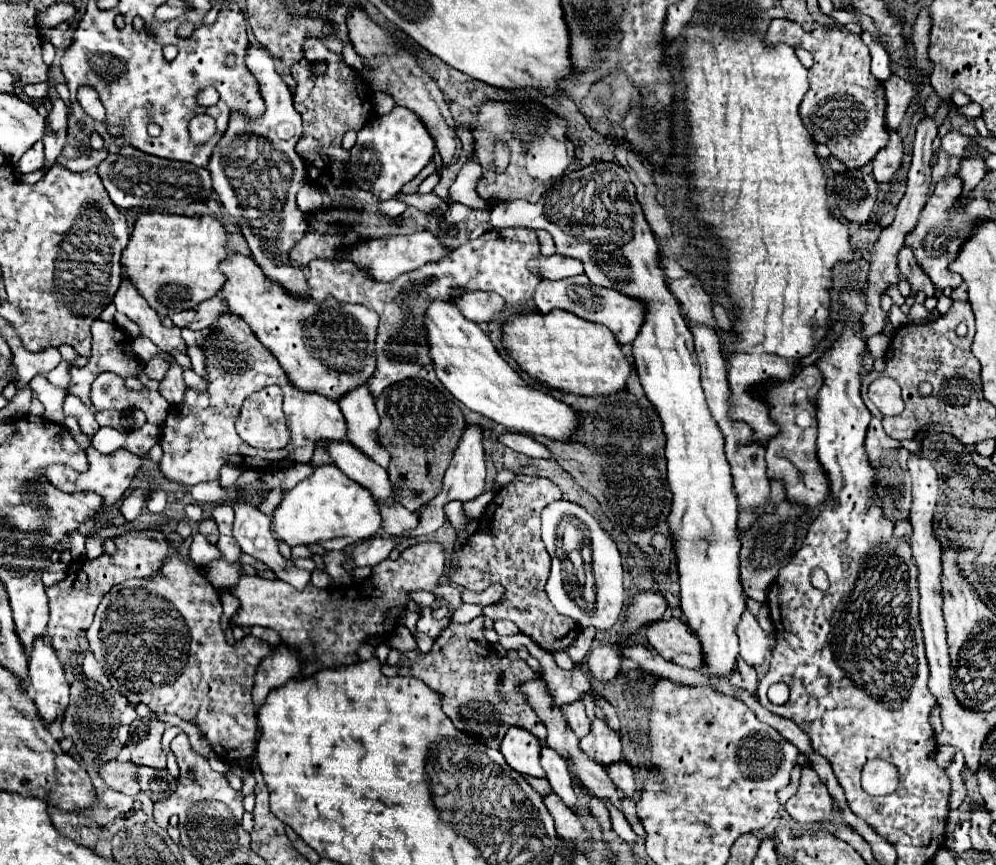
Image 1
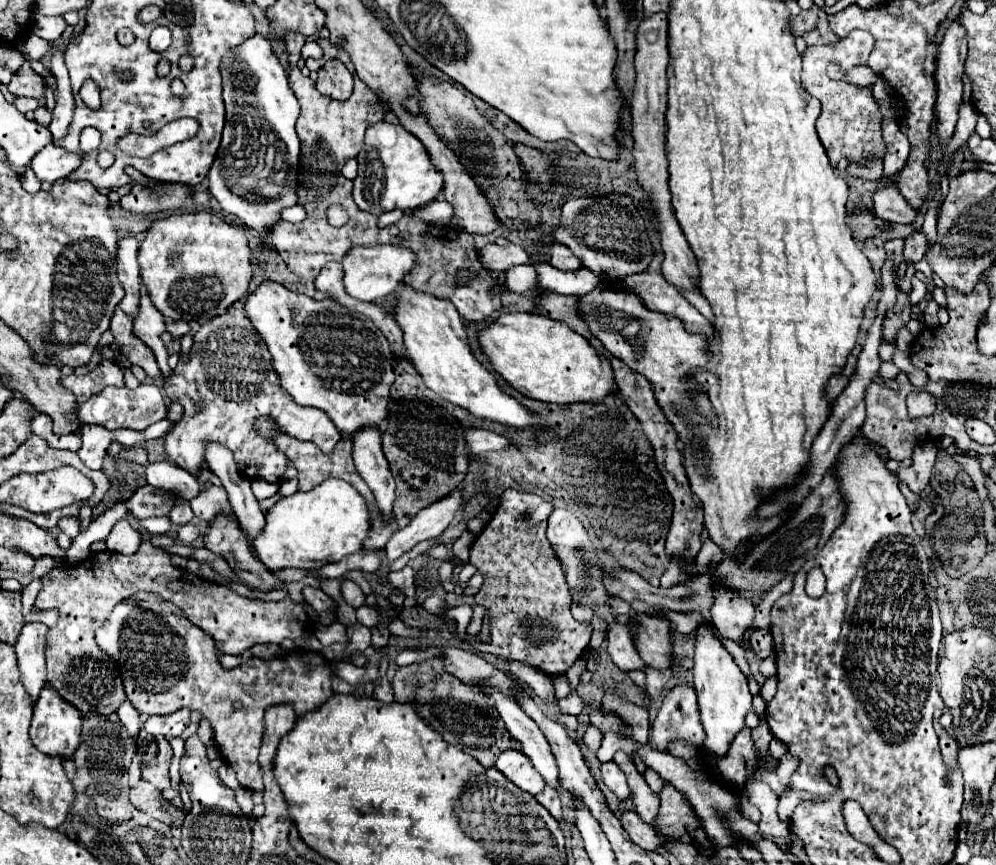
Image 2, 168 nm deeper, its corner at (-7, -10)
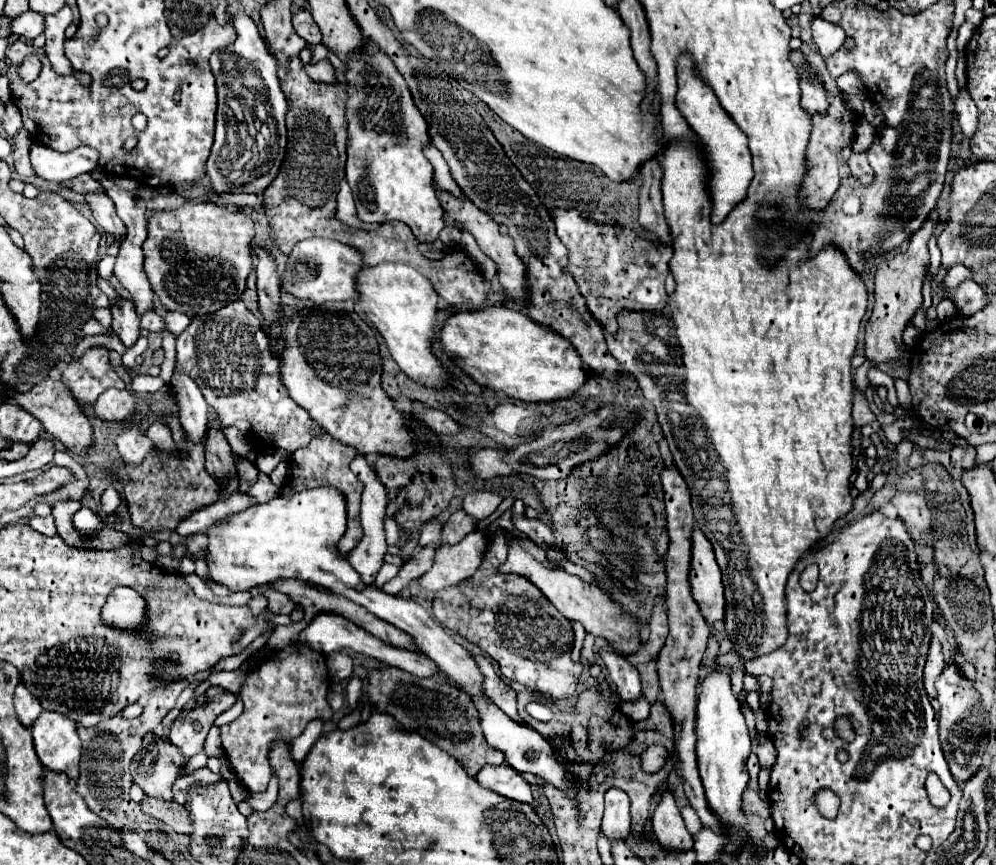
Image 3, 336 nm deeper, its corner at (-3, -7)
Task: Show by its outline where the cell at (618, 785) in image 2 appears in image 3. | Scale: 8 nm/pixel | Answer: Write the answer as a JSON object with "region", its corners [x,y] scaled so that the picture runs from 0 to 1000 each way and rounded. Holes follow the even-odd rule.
{"region":[[[609,912],[607,917],[607,942],[603,958],[611,970],[628,970],[634,956],[634,942],[632,942],[632,921],[626,912]]]}

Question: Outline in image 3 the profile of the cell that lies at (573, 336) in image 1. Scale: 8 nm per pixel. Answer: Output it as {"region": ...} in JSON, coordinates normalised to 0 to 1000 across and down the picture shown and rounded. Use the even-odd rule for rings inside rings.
{"region":[[[511,355],[459,362],[445,376],[443,394],[457,420],[481,445],[529,466],[569,461],[591,438],[591,429],[583,422],[571,392],[555,385],[553,378],[541,378],[527,362]]]}

